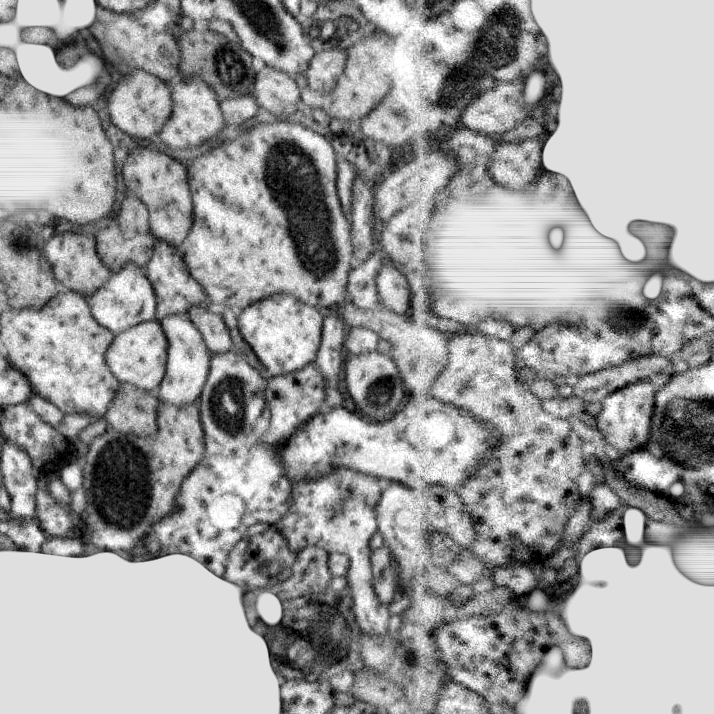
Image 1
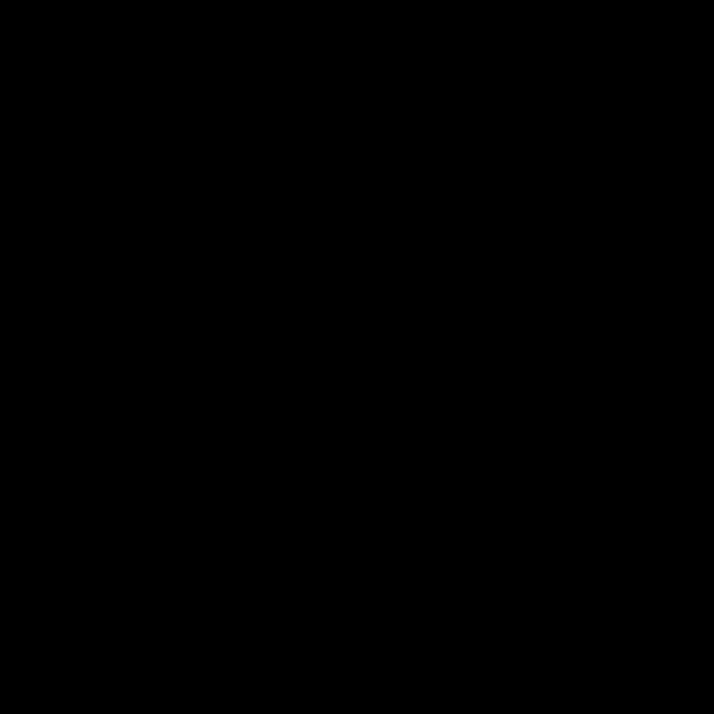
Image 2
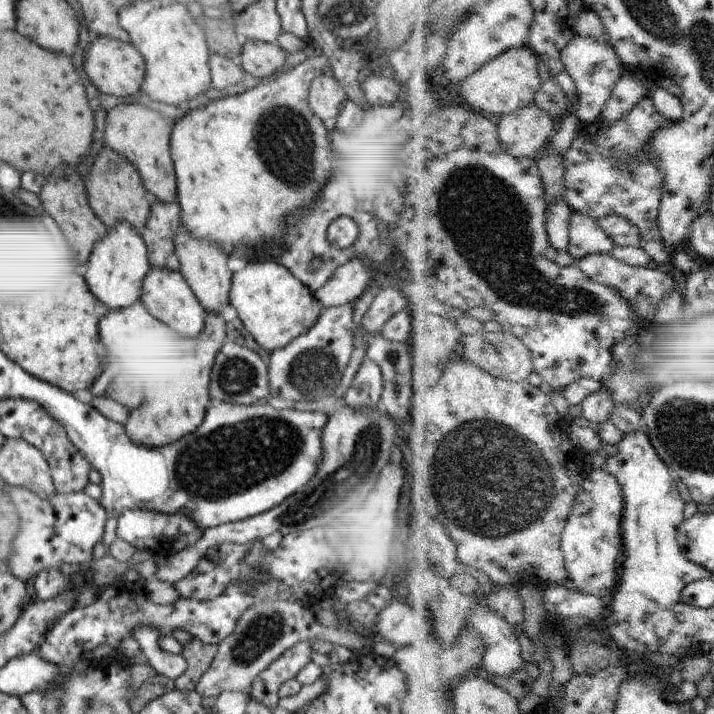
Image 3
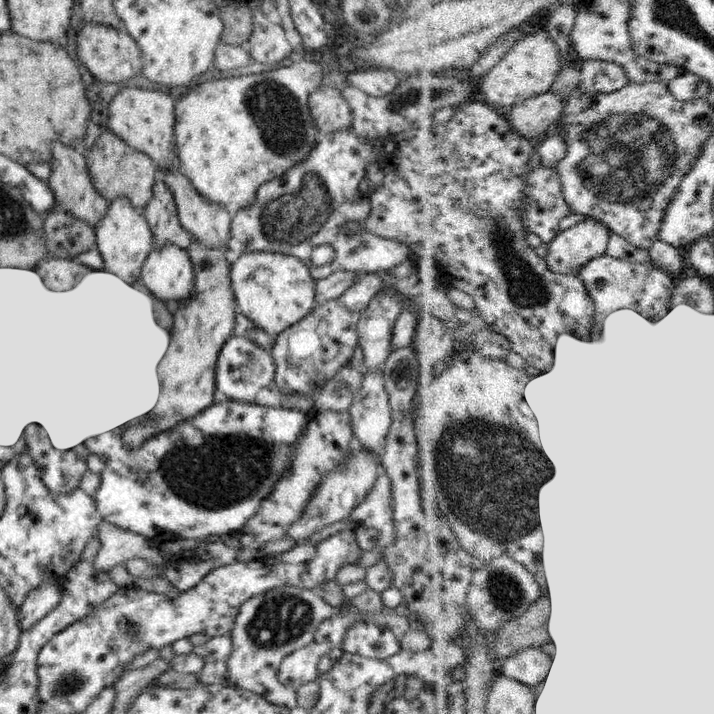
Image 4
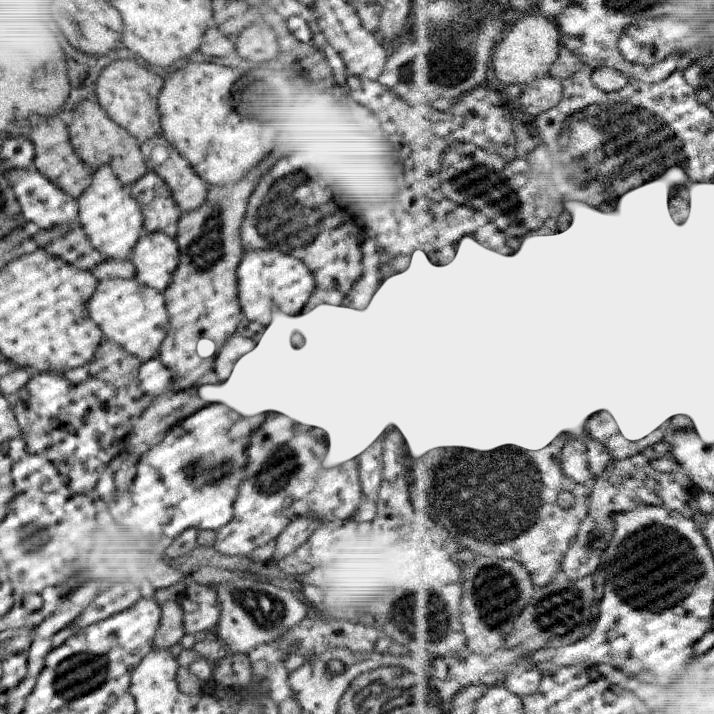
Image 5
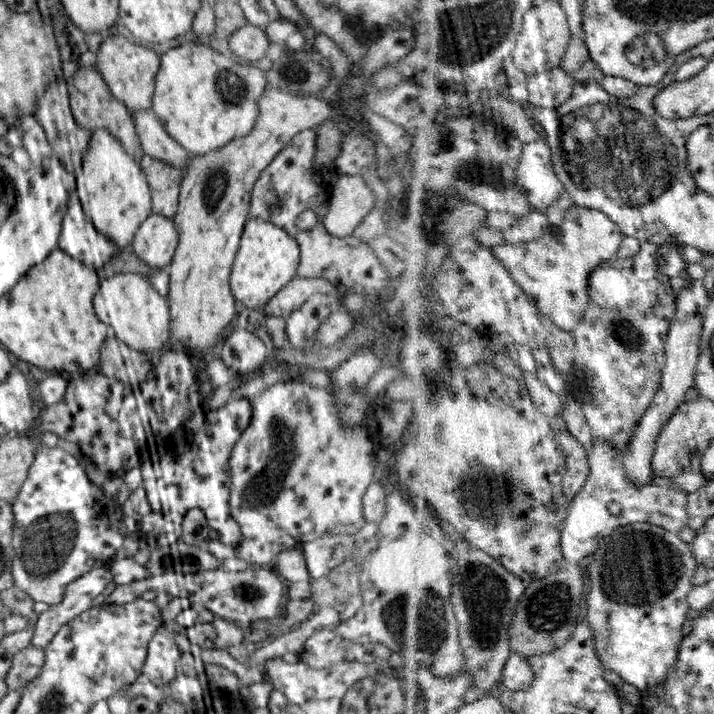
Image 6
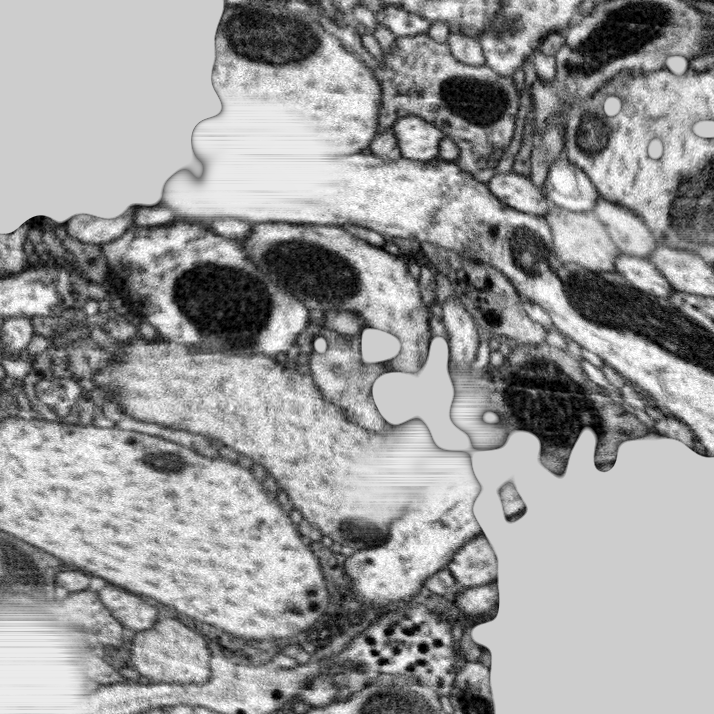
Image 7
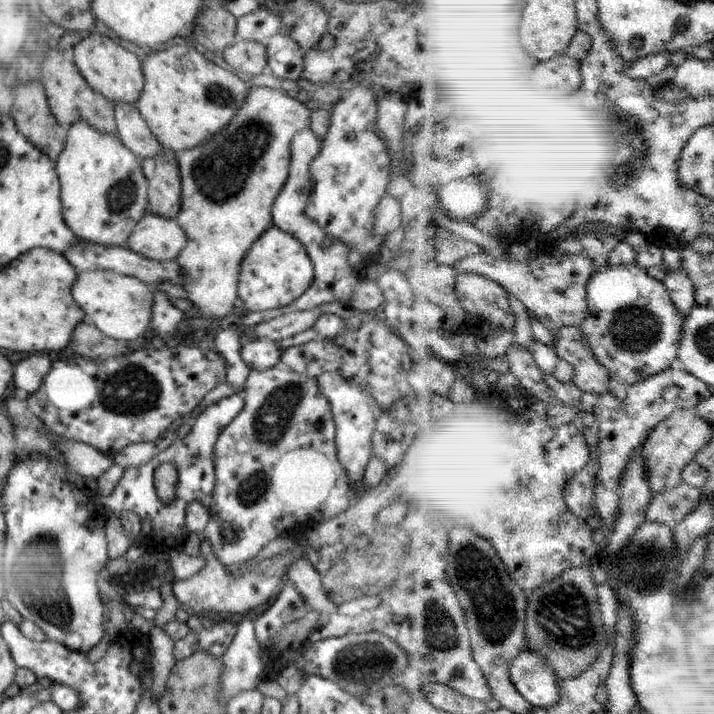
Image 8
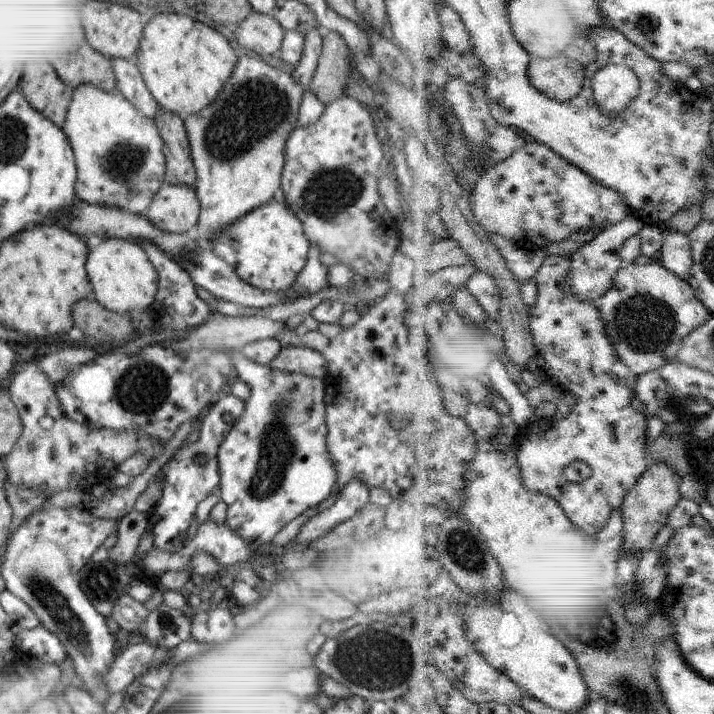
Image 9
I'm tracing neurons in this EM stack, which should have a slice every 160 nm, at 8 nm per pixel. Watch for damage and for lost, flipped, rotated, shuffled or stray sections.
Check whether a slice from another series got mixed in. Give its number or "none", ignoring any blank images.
7

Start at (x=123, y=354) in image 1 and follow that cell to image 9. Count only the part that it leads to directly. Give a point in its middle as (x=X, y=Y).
(x=123, y=280)

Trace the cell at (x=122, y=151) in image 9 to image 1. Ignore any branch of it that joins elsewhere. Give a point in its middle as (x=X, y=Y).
(x=127, y=299)

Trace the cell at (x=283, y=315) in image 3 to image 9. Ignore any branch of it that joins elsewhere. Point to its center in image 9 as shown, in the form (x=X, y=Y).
(x=267, y=248)

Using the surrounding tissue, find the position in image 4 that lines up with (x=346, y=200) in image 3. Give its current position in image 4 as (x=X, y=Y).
(x=350, y=194)

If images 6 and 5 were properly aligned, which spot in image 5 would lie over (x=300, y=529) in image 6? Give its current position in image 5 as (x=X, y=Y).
(x=301, y=524)

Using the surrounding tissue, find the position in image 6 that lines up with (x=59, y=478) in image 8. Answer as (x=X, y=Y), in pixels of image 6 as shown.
(x=78, y=481)

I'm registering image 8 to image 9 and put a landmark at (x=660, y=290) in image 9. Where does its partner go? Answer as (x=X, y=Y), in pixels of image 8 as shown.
(x=651, y=295)

